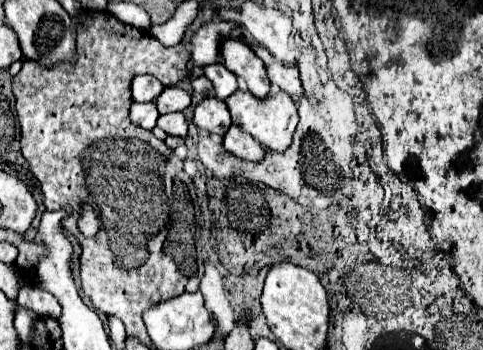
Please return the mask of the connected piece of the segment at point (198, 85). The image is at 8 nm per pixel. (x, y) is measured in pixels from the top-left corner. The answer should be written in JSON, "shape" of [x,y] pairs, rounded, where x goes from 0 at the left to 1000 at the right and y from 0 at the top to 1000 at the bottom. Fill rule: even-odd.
{"shape":[[[406,220],[406,226],[398,226],[398,254],[402,254],[406,266],[414,266],[418,277],[443,277],[443,249],[439,249],[439,237],[435,237],[427,220]]]}

